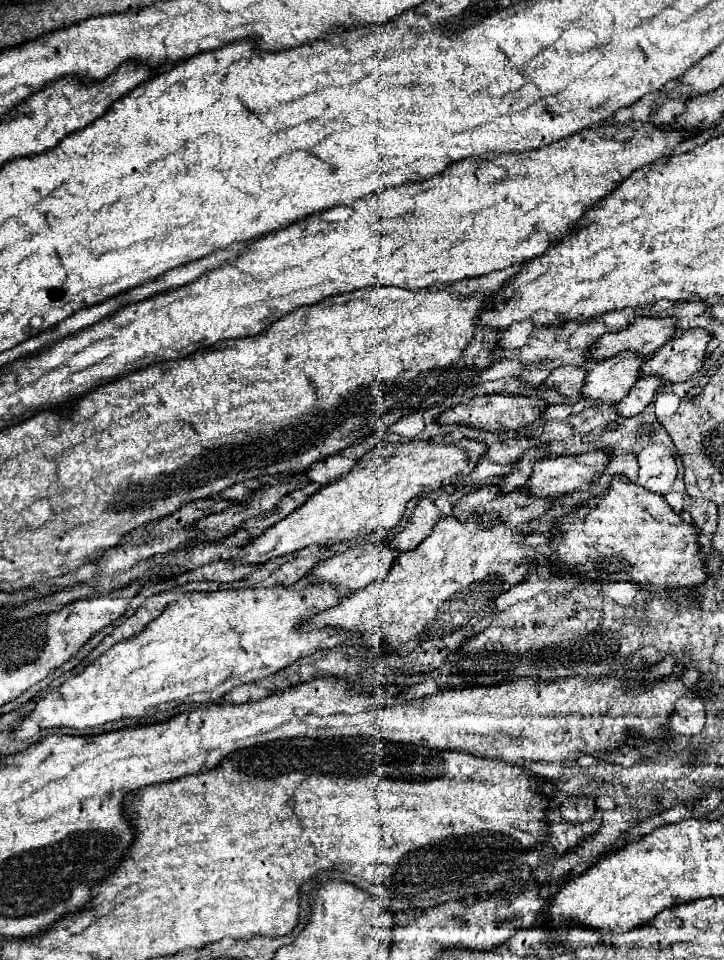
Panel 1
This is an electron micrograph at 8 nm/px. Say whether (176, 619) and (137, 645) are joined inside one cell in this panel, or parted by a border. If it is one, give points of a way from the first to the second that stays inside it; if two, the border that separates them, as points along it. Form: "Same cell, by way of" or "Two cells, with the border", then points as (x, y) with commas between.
Same cell, by way of (155, 635)

